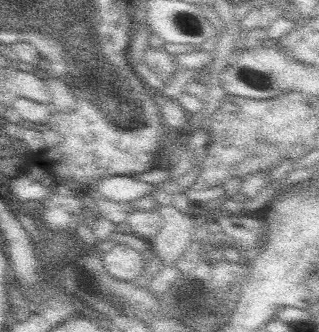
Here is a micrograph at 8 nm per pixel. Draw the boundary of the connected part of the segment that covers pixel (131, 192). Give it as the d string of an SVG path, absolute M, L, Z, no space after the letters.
M118 175L104 178L98 183L97 190L110 201L132 203L158 189L151 183L134 179L134 176Z

